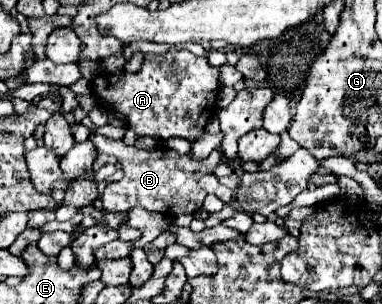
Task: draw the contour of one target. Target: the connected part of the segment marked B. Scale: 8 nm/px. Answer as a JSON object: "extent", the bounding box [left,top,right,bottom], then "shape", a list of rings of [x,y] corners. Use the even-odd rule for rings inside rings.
{"extent":[91,131,223,217],"shape":[[[93,131],[91,141],[97,145],[99,153],[107,153],[117,157],[117,161],[121,163],[121,169],[125,171],[123,179],[107,183],[101,203],[105,207],[105,211],[111,213],[129,213],[129,209],[133,209],[135,205],[141,205],[147,211],[155,211],[155,213],[163,213],[163,217],[177,217],[177,215],[193,215],[203,207],[203,199],[205,199],[205,191],[199,187],[199,181],[203,175],[213,173],[213,169],[223,161],[223,151],[215,149],[209,153],[209,157],[205,159],[193,159],[191,153],[177,153],[173,149],[165,149],[165,147],[155,147],[155,149],[137,149],[131,145],[125,145],[123,141],[113,141],[107,139],[103,135],[99,135],[97,131]]]}

